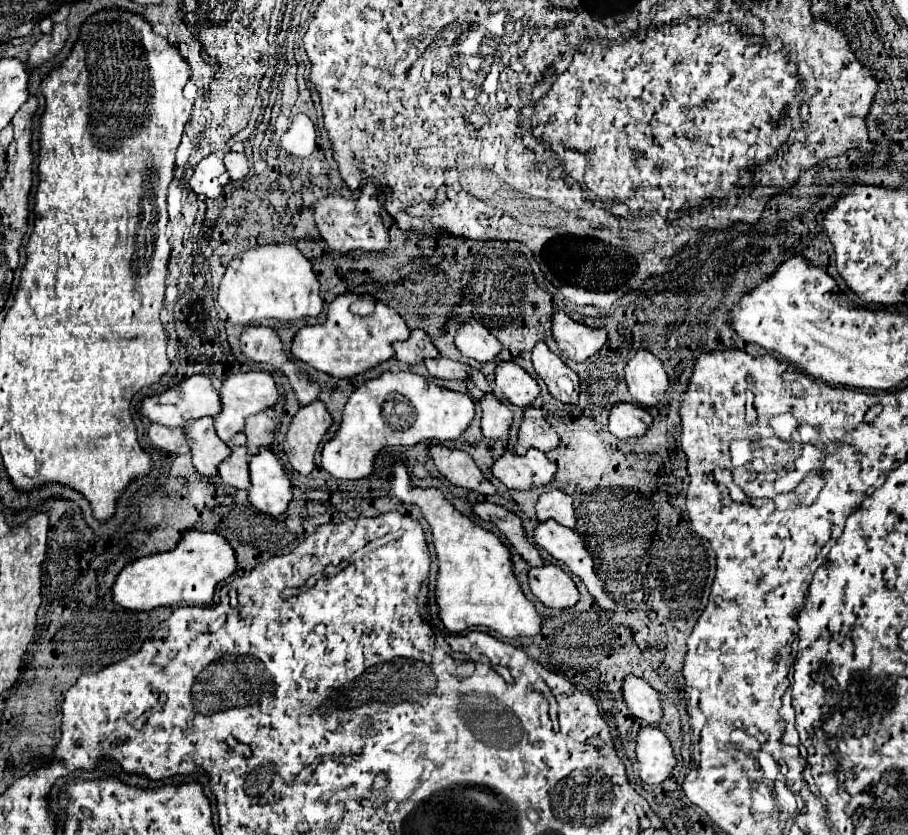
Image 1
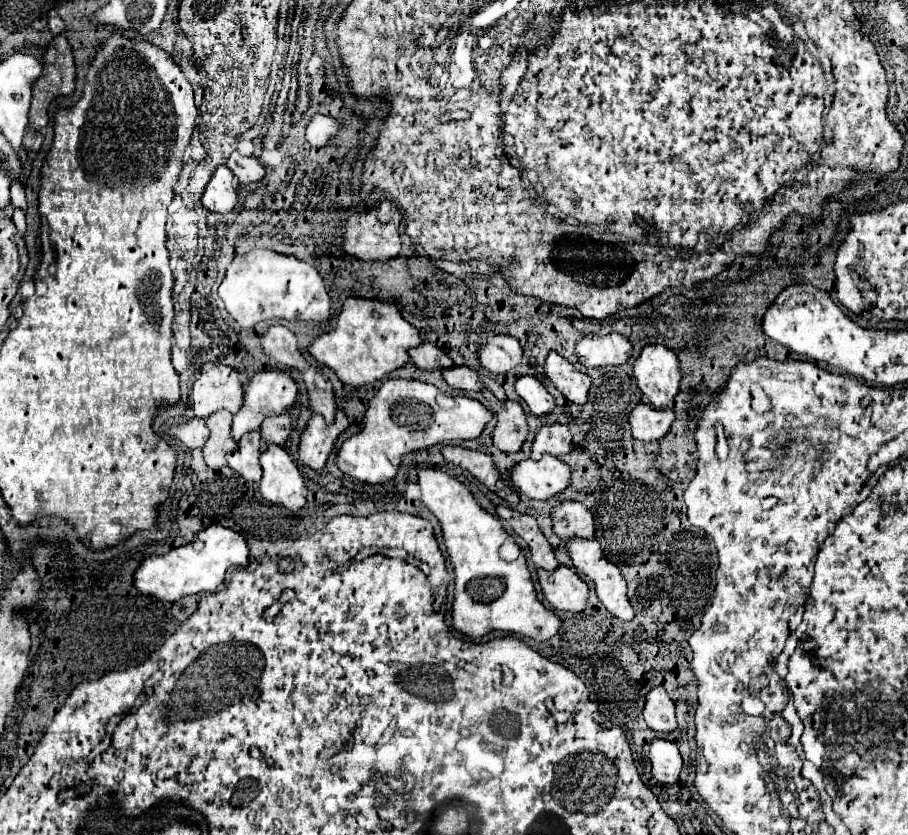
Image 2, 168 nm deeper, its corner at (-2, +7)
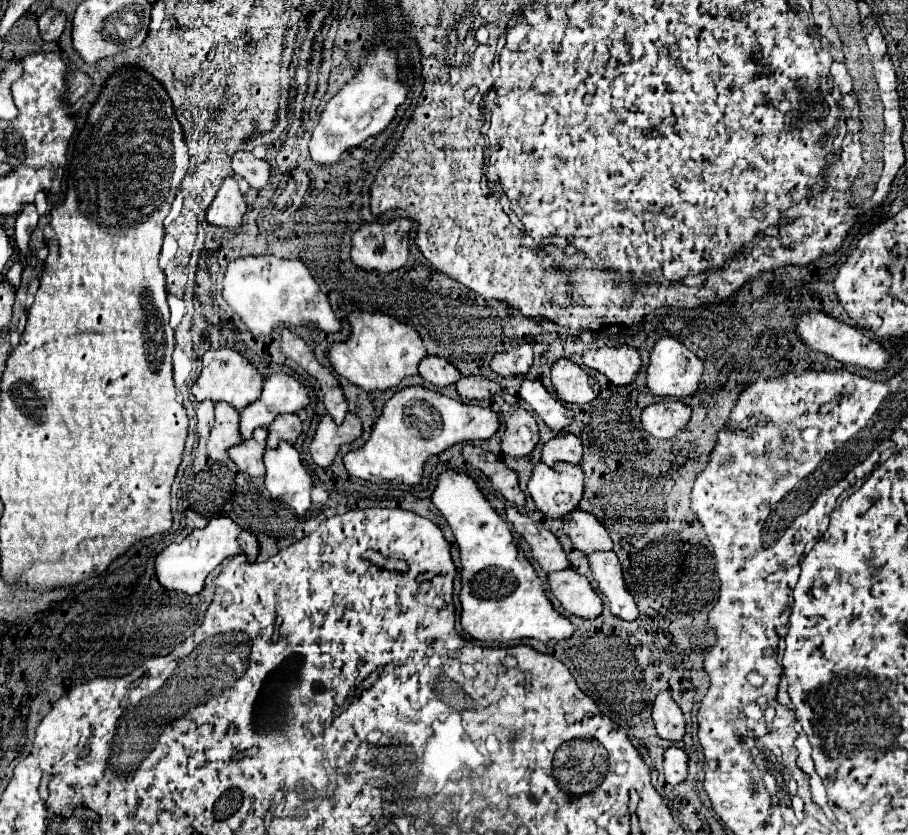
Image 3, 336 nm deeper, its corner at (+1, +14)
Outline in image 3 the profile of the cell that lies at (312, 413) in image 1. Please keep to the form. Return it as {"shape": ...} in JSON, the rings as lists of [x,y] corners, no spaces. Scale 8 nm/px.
{"shape":[[[329,414],[323,416],[323,420],[319,422],[317,432],[313,436],[313,442],[309,446],[313,462],[317,466],[327,468],[335,460],[339,448],[343,444],[355,442],[357,438],[361,438],[361,434],[363,434],[363,424],[353,414],[347,414],[345,424],[341,424],[341,426],[337,426]]]}

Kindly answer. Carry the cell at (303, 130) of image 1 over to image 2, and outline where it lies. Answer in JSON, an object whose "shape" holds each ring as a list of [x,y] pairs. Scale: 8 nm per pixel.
{"shape":[[[312,115],[312,119],[306,125],[306,141],[314,147],[322,147],[330,137],[334,137],[341,129],[341,124],[328,115]]]}

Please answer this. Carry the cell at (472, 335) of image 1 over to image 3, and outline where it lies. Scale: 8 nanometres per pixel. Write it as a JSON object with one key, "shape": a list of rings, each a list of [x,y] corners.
{"shape":[[[523,344],[523,346],[513,346],[509,352],[497,354],[491,360],[491,370],[503,378],[523,376],[529,372],[531,364],[533,364],[533,348],[529,344]]]}

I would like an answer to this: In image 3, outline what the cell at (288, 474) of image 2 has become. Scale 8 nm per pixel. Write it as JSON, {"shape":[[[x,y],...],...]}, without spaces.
{"shape":[[[279,442],[275,450],[265,452],[265,488],[273,498],[293,506],[299,516],[311,508],[311,478],[301,462],[299,452],[287,444]]]}

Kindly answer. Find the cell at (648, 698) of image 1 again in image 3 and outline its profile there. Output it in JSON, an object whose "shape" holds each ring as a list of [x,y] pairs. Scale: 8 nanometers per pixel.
{"shape":[[[661,692],[653,702],[653,722],[655,730],[661,738],[679,742],[685,736],[685,718],[681,708],[669,696],[669,692]]]}

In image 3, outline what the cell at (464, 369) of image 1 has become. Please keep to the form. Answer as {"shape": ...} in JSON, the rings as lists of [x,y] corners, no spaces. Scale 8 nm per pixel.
{"shape":[[[467,376],[467,378],[461,378],[457,384],[455,384],[457,392],[461,398],[469,398],[469,400],[489,400],[493,396],[501,396],[505,398],[507,404],[515,406],[517,404],[517,398],[511,396],[505,388],[501,388],[497,382],[491,382],[483,376]]]}

